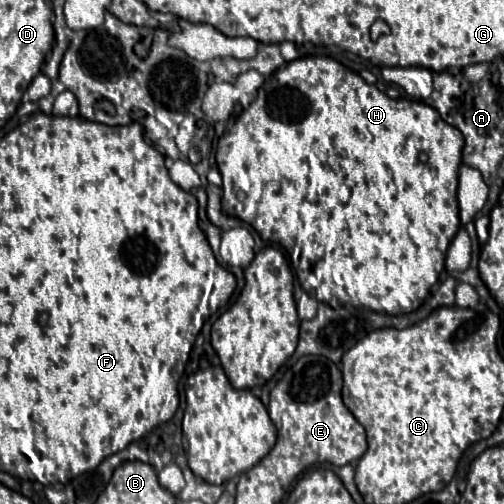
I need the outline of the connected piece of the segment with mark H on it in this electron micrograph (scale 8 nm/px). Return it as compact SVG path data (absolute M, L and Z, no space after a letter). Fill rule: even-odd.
M308 56L286 63L278 71L274 71L264 85L258 89L256 99L248 109L242 111L240 119L220 137L216 149L216 163L222 175L222 191L224 191L224 211L228 215L240 217L250 223L264 241L280 243L290 255L292 269L308 295L315 295L319 302L332 308L341 305L362 305L372 311L388 315L412 313L430 297L432 287L436 285L440 273L444 271L446 249L452 243L454 235L460 229L458 217L458 167L462 163L462 147L464 137L458 129L442 121L440 113L420 101L410 99L390 99L386 93L378 91L376 85L368 85L358 73L348 69L338 61L326 56ZM238 193L246 193L246 199L240 201Z

